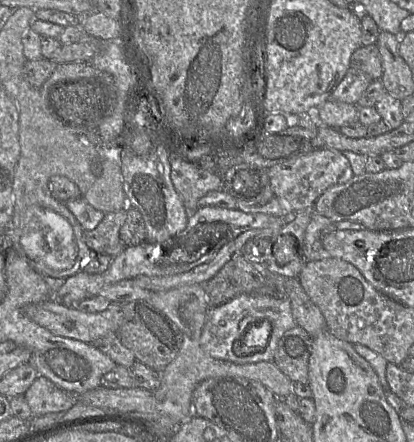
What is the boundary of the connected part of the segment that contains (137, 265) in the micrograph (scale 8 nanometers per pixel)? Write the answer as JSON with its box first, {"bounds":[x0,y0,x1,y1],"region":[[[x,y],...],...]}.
{"bounds":[49,206,294,302],"region":[[[199,206],[196,211],[189,213],[187,226],[180,233],[160,243],[144,242],[137,246],[125,247],[125,249],[117,257],[113,258],[109,268],[104,273],[88,274],[83,271],[79,271],[77,274],[68,278],[68,280],[65,280],[65,283],[60,287],[60,289],[56,293],[52,293],[49,300],[63,302],[63,298],[65,298],[75,302],[81,302],[85,299],[98,296],[102,289],[122,280],[134,279],[141,275],[168,276],[181,274],[208,262],[219,252],[223,246],[247,230],[258,228],[282,229],[286,224],[293,220],[294,213],[292,216],[276,217],[263,213],[246,213],[240,211],[239,209]]]}

